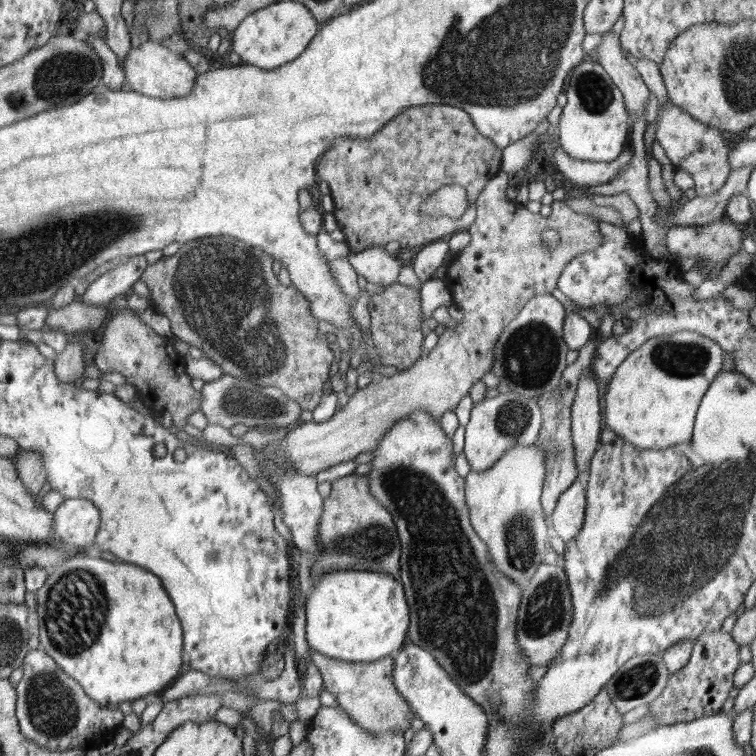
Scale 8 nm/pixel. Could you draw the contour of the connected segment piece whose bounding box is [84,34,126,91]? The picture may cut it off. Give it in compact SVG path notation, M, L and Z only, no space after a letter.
M102 34L88 36L84 40L97 52L102 60L104 67L102 82L112 91L121 90L122 84L126 80L124 70L117 60L116 54L106 45Z

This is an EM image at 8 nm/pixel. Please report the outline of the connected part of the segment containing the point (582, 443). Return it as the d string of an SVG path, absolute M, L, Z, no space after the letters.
M580 375L576 397L572 401L572 438L578 477L589 471L592 455L601 444L600 390L593 375Z

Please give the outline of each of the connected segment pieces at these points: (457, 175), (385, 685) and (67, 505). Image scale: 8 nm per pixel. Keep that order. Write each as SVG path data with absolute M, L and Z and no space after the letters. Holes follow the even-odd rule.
M446 104L410 106L398 116L394 117L394 119L388 121L388 123L382 127L382 130L378 131L378 133L374 133L371 137L338 138L338 141L334 141L334 145L330 147L330 150L326 150L322 155L321 162L318 162L317 174L322 180L328 183L331 196L335 202L333 214L337 220L338 227L345 233L346 243L349 245L351 252L362 252L362 250L368 250L374 248L374 246L386 246L386 244L392 242L392 240L398 240L402 248L411 249L414 246L428 246L431 242L447 240L450 238L450 235L458 234L458 231L470 230L470 227L478 218L478 210L476 210L476 206L474 206L474 201L481 196L482 189L485 188L485 185L503 172L502 157L504 155L502 154L502 150L502 147L499 147L490 137L486 137L486 135L483 135L481 131L477 129L472 116L468 112L461 110L461 108ZM454 183L463 185L467 192L469 202L466 212L460 218L443 216L443 214L424 214L424 212L422 212L422 204L426 204L440 188L444 188L444 186L454 186Z
M311 649L309 651L324 680L324 688L336 696L339 707L345 710L350 720L354 720L354 724L362 726L374 736L390 730L404 732L412 726L414 713L406 698L402 697L402 693L394 685L394 655L378 661L354 663L327 658Z
M83 498L65 499L53 514L53 532L61 544L84 548L95 544L101 526L101 512L92 501Z

